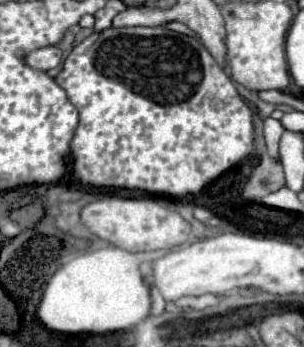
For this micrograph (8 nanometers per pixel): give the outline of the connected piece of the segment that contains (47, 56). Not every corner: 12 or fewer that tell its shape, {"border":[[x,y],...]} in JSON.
{"border":[[56,46],[26,54],[24,62],[36,70],[50,70],[62,60]]}

